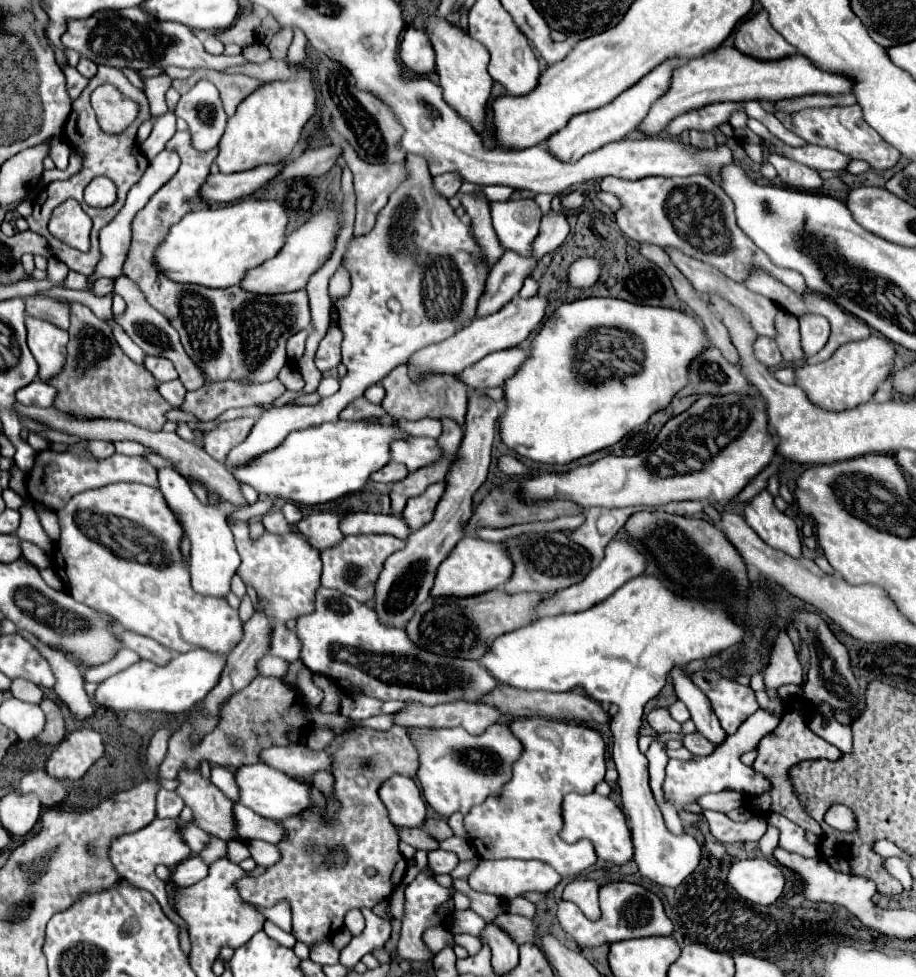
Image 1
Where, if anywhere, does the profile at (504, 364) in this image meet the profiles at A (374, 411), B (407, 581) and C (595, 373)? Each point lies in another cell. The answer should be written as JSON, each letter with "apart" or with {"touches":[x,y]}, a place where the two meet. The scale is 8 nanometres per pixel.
{"A":"apart","B":{"touches":[476,389]},"C":{"touches":[516,370]}}

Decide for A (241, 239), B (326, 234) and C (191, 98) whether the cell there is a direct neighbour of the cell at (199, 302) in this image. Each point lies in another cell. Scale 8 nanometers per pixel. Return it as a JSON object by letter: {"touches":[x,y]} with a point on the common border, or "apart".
{"A":{"touches":[171,278]},"B":{"touches":[268,294]},"C":{"touches":[195,147]}}

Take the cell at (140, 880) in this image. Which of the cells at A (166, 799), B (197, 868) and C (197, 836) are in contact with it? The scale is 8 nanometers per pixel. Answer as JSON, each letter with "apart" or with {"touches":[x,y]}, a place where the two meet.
{"A":{"touches":[167,817]},"B":{"touches":[182,861]},"C":{"touches":[182,839]}}

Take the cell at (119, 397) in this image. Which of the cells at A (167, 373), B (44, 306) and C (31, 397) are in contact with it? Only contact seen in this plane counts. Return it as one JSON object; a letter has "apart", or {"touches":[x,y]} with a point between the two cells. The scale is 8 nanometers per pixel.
{"A":{"touches":[151,374]},"B":{"touches":[69,315]},"C":{"touches":[56,389]}}

